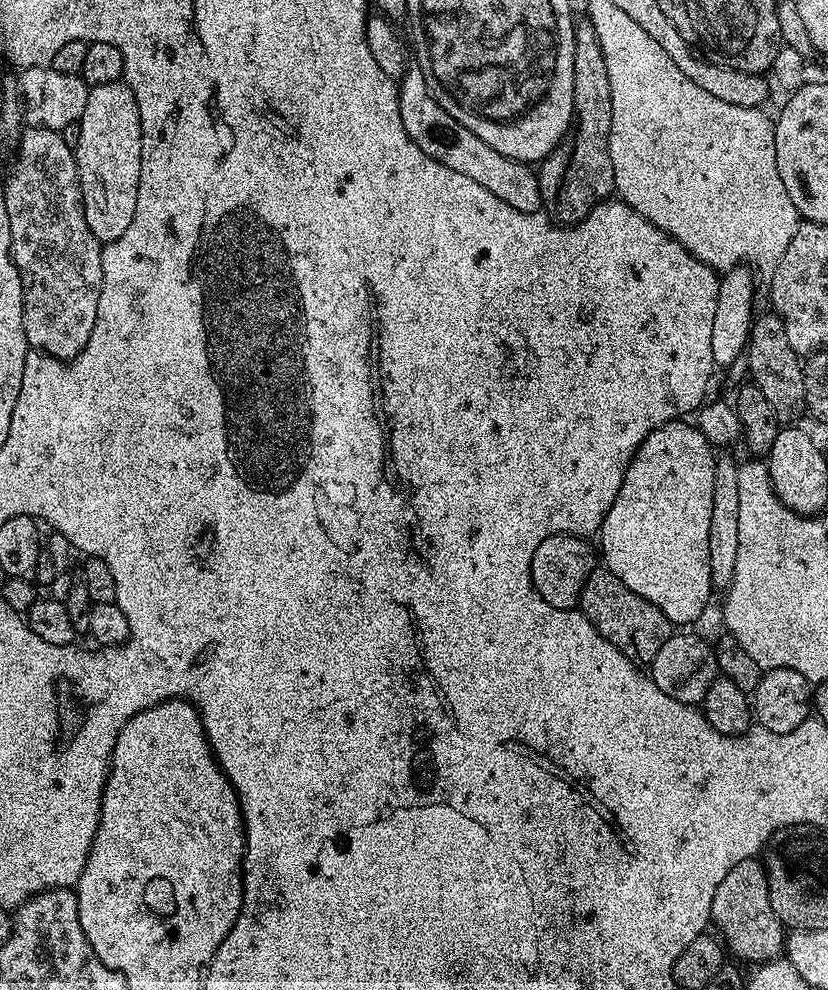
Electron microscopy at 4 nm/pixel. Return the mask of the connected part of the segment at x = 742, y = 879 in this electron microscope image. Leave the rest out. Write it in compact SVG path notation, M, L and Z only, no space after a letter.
M759 859L738 862L738 866L722 878L722 886L714 890L711 923L714 928L716 924L715 931L722 937L727 951L737 956L737 961L749 960L752 966L759 966L781 959L786 929L774 914L774 906L770 906L768 874Z

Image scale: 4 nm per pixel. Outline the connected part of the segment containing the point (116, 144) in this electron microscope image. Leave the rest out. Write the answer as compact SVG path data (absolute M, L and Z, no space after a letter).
M113 78L104 85L89 87L86 110L82 110L75 132L76 169L86 226L90 226L90 234L94 234L101 245L109 244L122 238L126 226L134 222L134 210L138 206L142 122L138 114L138 102L130 86Z

